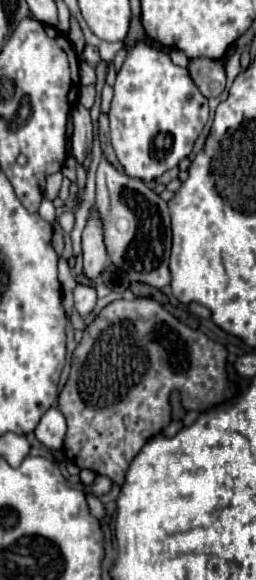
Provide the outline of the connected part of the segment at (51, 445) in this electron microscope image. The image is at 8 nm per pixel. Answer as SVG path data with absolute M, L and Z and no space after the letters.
M49 408L41 422L35 428L37 440L47 446L49 450L59 450L63 448L63 438L65 438L65 416L61 414L59 408Z

